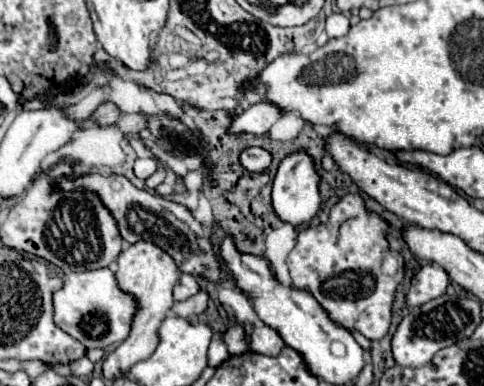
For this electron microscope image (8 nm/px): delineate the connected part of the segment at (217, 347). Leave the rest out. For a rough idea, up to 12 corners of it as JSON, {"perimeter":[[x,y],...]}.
{"perimeter":[[222,334],[212,338],[208,364],[216,368],[230,358]]}

